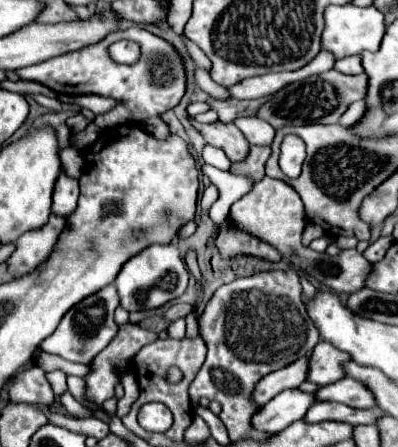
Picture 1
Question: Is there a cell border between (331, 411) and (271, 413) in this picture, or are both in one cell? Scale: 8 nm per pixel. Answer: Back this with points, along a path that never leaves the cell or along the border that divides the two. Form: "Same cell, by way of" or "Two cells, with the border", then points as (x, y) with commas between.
Two cells, with the border (302, 420), (302, 418), (305, 416), (305, 413), (307, 413), (307, 411), (309, 410), (309, 407), (312, 407), (313, 403), (315, 402)

